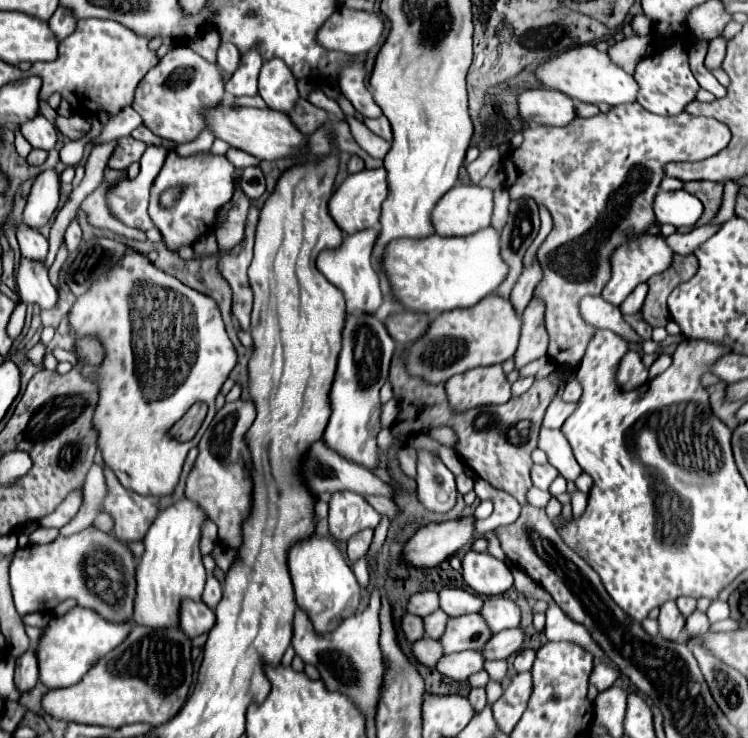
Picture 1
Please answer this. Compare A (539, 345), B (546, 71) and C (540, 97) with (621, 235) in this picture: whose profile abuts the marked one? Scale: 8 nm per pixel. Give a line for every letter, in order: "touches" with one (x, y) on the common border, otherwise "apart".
A: touches (543, 322)
B: touches (623, 103)
C: touches (552, 125)

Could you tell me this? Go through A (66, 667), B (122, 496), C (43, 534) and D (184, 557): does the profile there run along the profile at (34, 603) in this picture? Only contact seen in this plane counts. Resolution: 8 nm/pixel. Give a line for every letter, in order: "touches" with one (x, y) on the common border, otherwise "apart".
A: touches (101, 615)
B: touches (118, 538)
C: touches (45, 543)
D: touches (135, 590)

